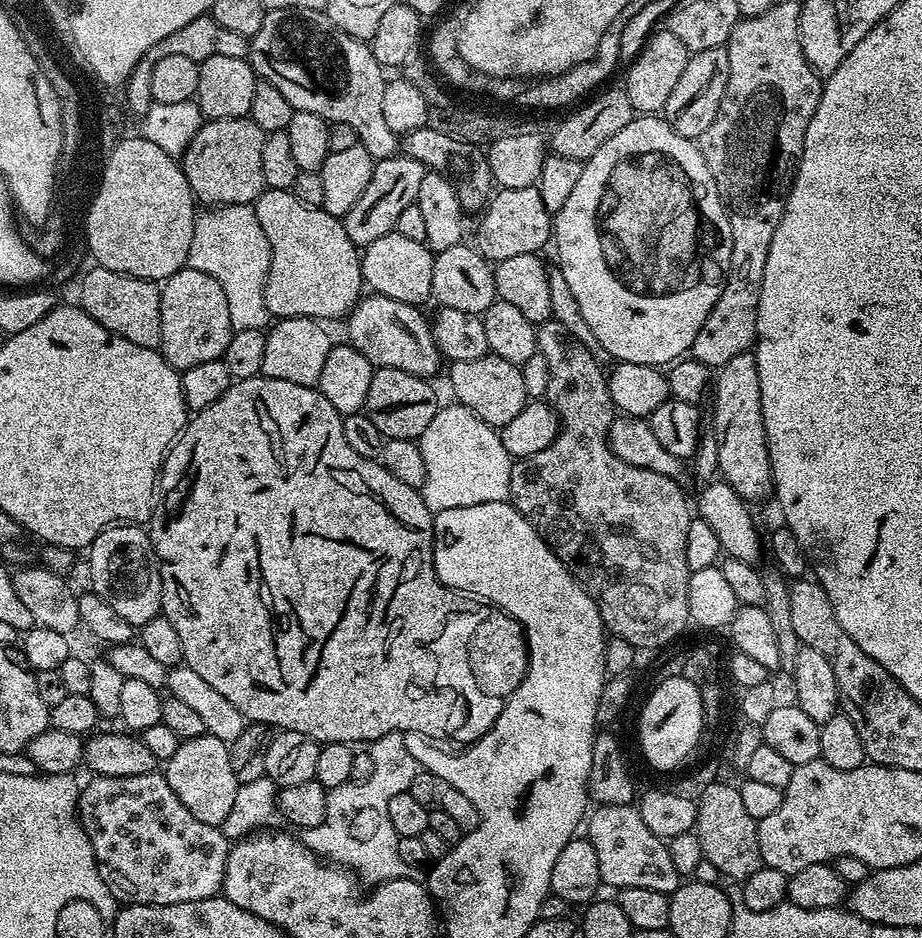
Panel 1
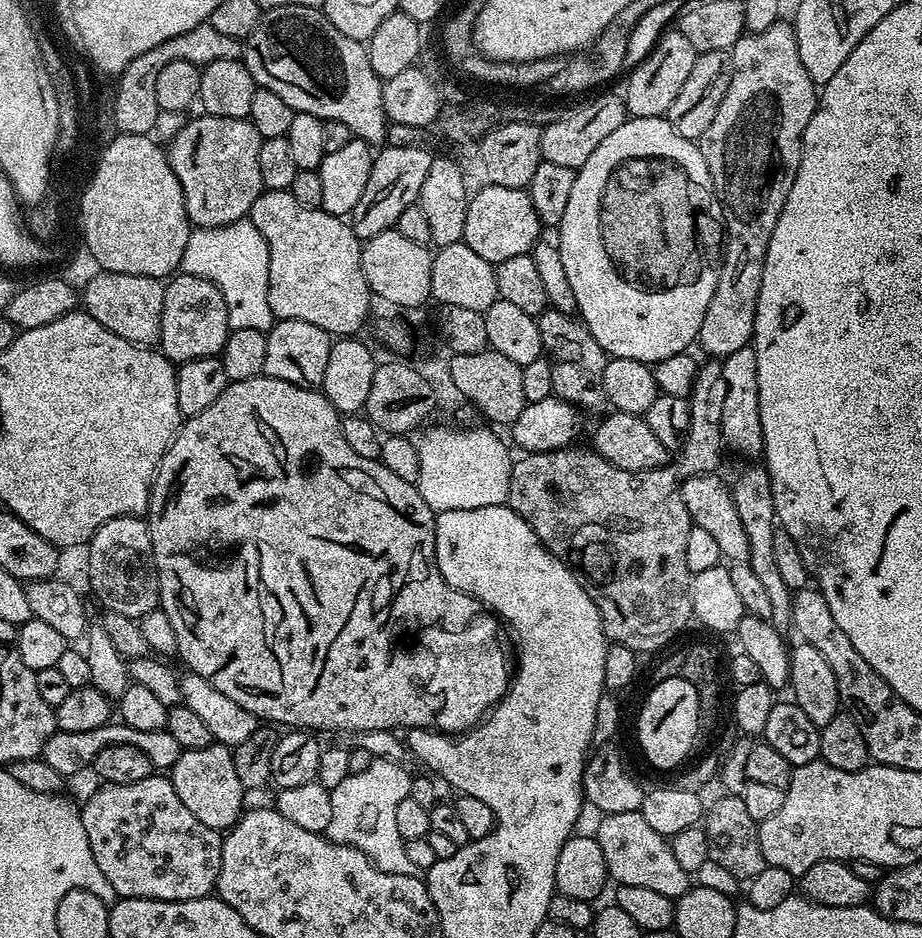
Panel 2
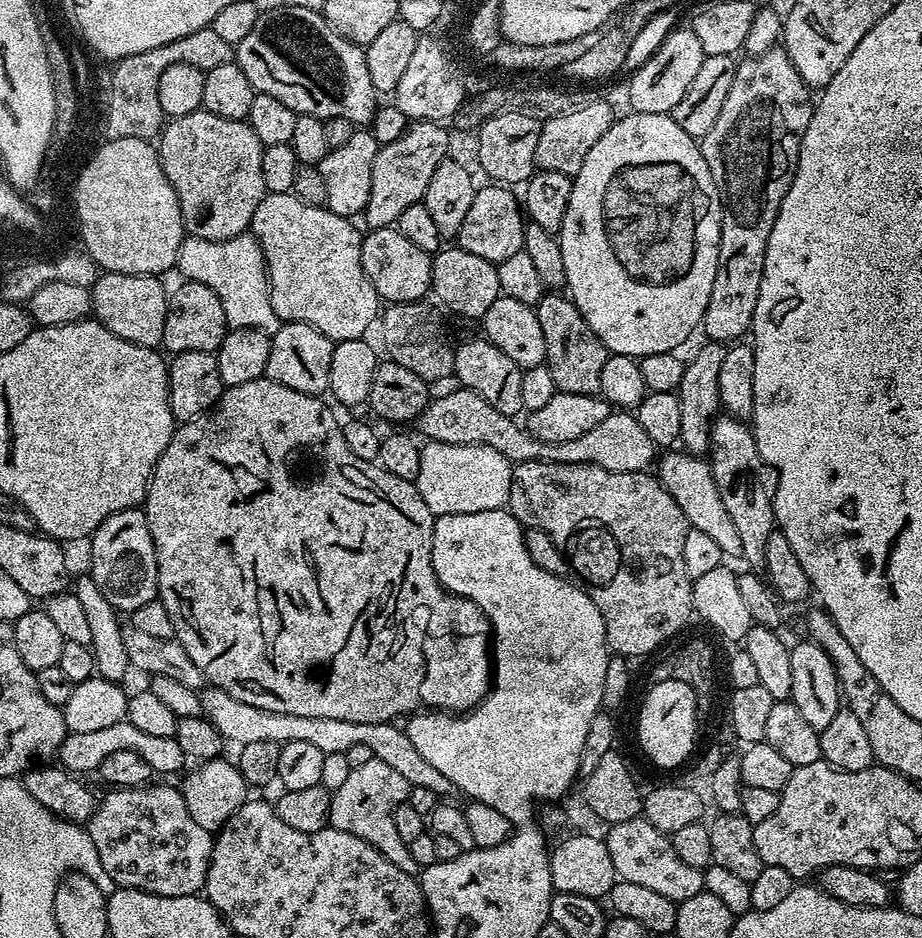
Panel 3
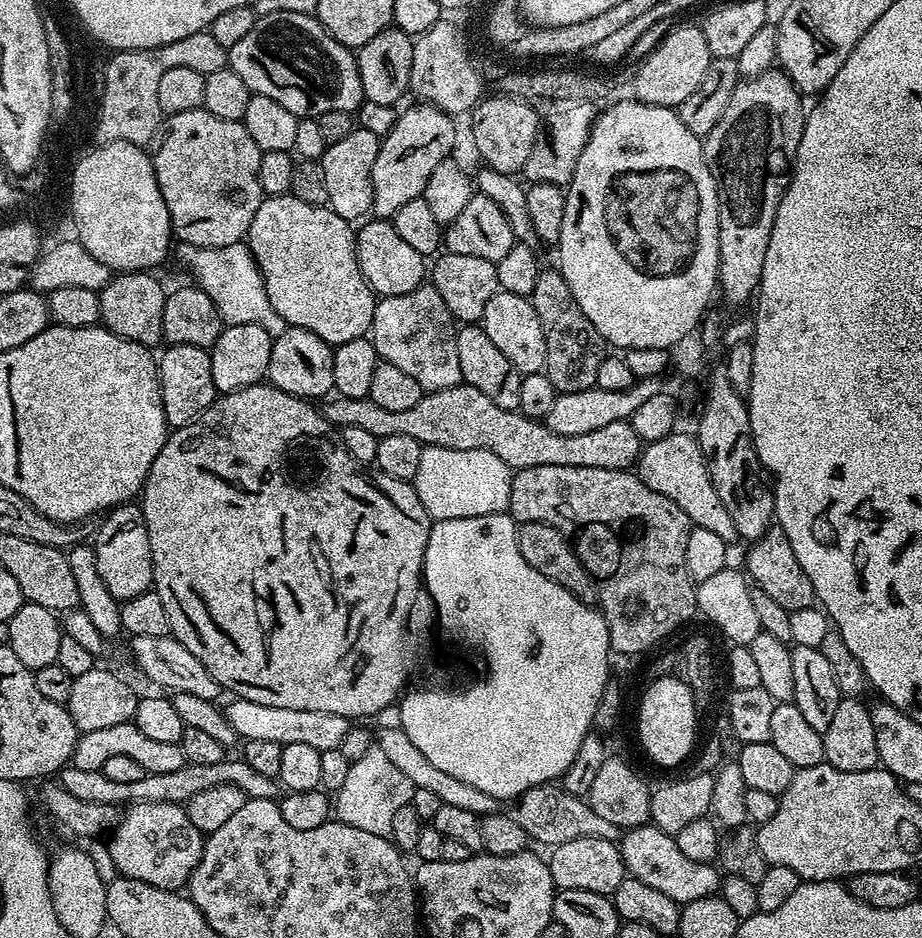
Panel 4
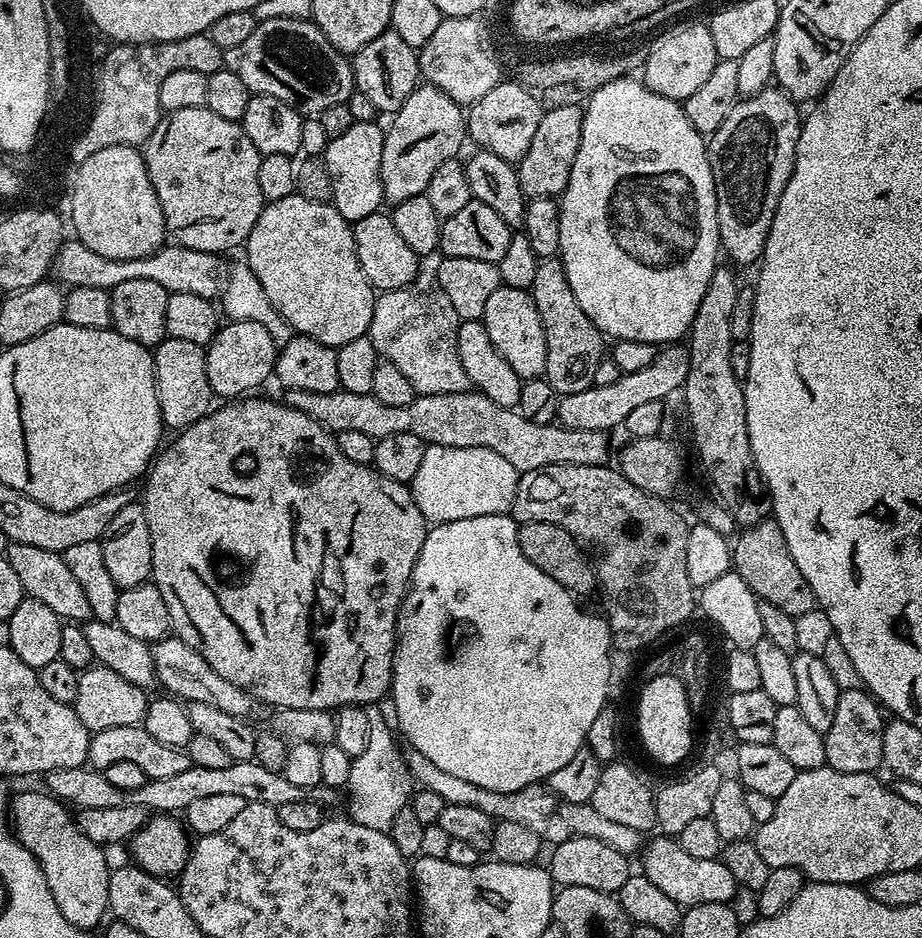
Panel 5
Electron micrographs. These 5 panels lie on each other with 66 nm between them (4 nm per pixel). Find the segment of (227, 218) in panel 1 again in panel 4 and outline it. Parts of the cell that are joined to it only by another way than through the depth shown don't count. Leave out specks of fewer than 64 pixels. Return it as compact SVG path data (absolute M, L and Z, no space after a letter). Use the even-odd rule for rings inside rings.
M241 242L217 248L199 248L180 244L175 249L174 256L177 256L192 271L192 276L196 279L193 281L196 281L207 294L210 302L214 302L225 325L262 326L262 330L269 332L273 338L284 333L286 327L284 319L278 314L278 310L274 310L274 306L270 306L270 294L266 294L264 276L256 264L256 259L252 257L247 243Z

